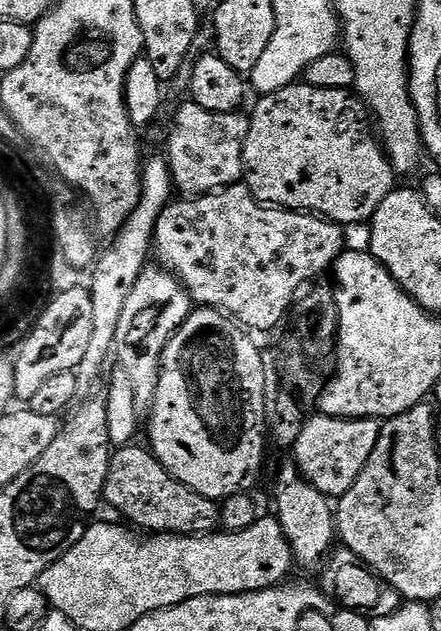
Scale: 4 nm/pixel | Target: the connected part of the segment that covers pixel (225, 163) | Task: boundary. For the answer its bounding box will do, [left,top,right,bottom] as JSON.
[167,100,249,196]

